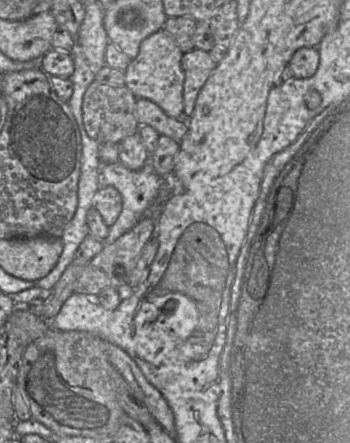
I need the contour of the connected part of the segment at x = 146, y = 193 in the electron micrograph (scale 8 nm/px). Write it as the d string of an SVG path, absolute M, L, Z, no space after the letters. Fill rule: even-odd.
M101 161L99 168L100 186L113 186L122 196L122 210L117 220L109 227L108 236L103 240L104 245L110 244L128 232L146 214L156 201L159 192L166 182L166 178L158 175L151 163L147 163L140 170L126 168L120 161L107 164Z

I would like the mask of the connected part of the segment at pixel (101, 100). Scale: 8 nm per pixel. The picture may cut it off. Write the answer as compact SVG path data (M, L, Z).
M92 82L84 93L82 100L83 124L87 134L100 145L119 143L124 138L139 131L140 124L135 117L137 98L126 86L110 86Z

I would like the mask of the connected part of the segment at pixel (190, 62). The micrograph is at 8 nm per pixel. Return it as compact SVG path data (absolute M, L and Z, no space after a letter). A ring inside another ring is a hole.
M194 48L183 53L181 66L185 72L185 80L183 87L184 114L182 118L189 119L192 116L198 94L216 65L217 63L206 51Z

